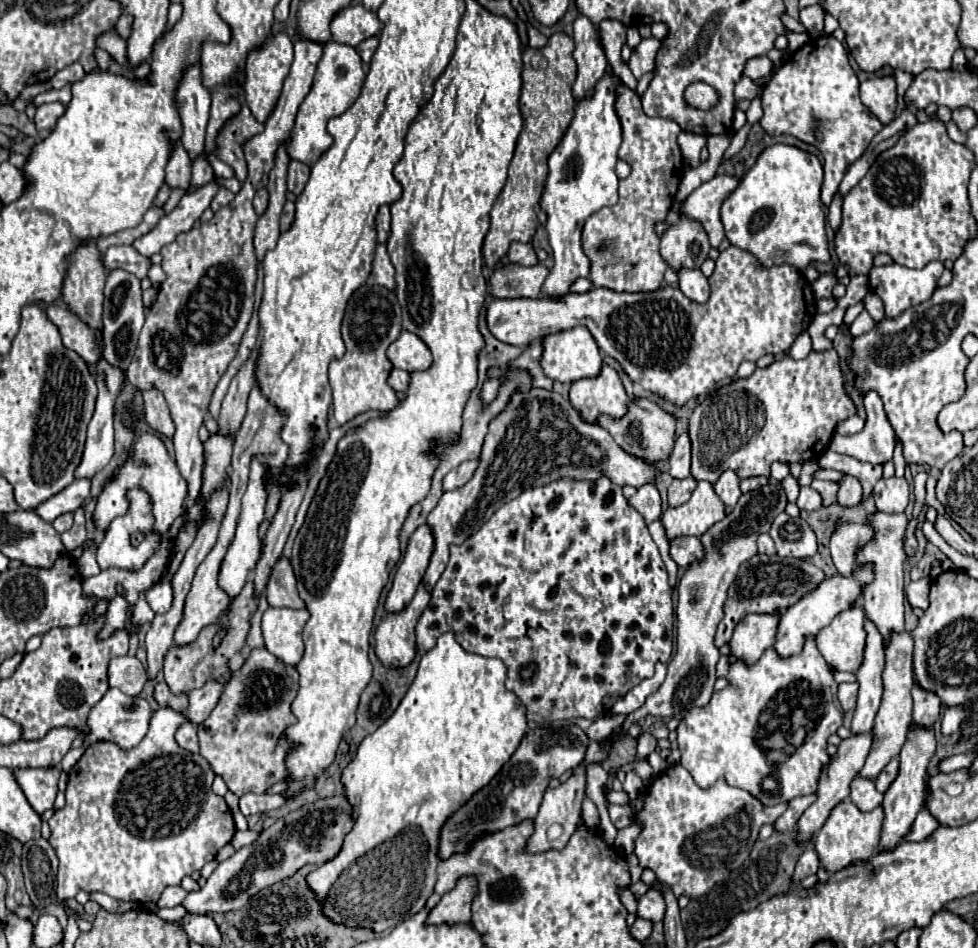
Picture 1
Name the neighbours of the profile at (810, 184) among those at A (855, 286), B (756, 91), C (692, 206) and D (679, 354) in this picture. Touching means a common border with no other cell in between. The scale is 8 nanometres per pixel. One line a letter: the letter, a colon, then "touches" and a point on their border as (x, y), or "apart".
A: apart
B: apart
C: touches (720, 208)
D: touches (761, 262)

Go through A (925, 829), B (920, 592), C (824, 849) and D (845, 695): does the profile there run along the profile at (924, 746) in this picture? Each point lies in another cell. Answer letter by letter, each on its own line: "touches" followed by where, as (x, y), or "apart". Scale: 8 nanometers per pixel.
A: touches (913, 822)
B: apart
C: touches (881, 828)
D: apart

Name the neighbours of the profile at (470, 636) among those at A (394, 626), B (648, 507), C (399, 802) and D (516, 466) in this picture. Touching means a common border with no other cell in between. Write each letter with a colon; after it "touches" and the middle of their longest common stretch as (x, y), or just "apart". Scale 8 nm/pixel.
A: touches (417, 621)
B: touches (637, 511)
C: touches (488, 657)
D: touches (508, 502)

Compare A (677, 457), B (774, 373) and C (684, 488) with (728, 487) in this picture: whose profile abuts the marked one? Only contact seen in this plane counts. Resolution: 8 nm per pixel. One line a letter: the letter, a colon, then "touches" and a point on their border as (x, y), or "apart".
A: apart
B: touches (726, 470)
C: apart

